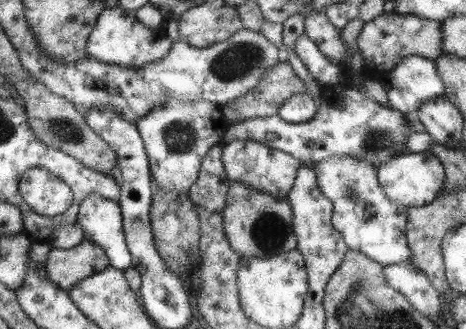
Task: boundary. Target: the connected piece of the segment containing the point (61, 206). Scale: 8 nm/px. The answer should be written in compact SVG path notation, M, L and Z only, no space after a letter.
M41 168L23 173L18 191L34 213L49 218L69 210L73 203L71 187Z

